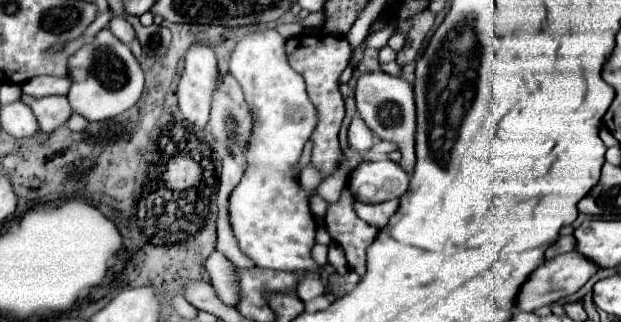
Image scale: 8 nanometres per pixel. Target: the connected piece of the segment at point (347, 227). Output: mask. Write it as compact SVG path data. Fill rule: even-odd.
M343 189L339 203L329 205L325 215L325 227L331 233L333 241L337 241L347 255L349 267L363 275L365 273L365 249L373 243L377 229L367 225L353 211L353 195L349 189Z

